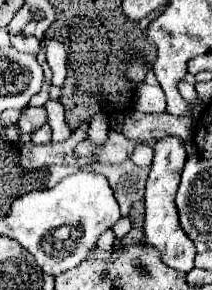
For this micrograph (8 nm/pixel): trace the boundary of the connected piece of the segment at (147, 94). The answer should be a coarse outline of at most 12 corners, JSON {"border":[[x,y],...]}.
{"border":[[158,85],[138,87],[136,109],[166,111],[164,91]]}

